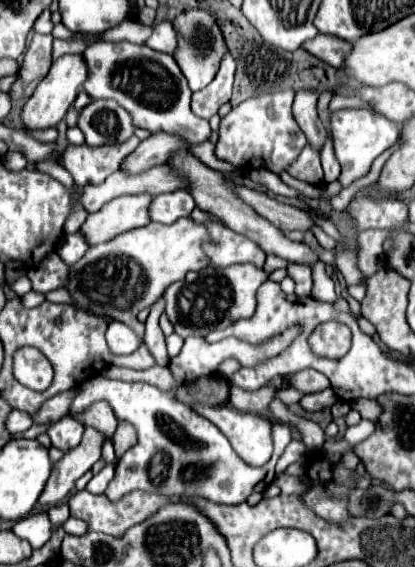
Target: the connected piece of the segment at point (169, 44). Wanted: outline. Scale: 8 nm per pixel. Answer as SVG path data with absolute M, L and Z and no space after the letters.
M168 20L152 26L152 36L146 40L146 46L158 52L172 54L176 50L176 32Z

